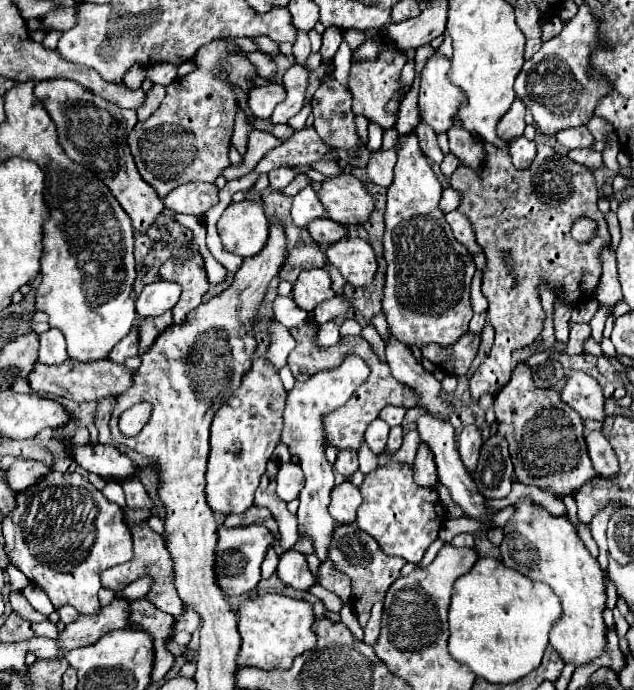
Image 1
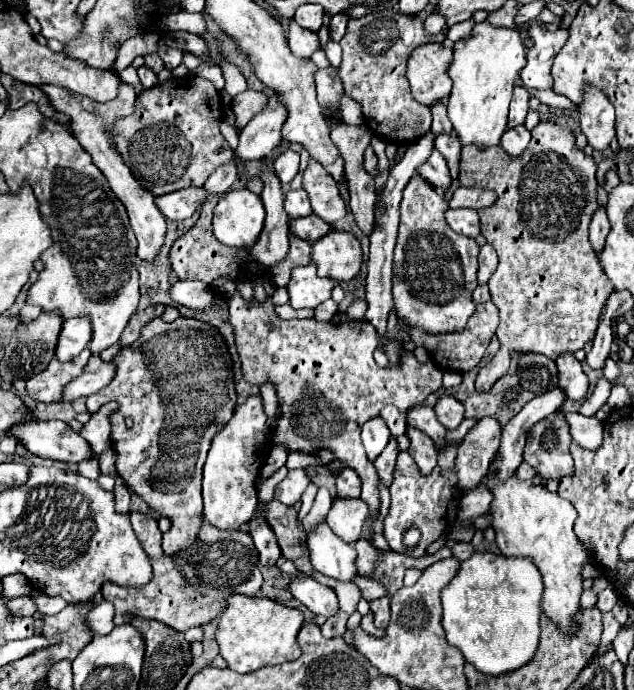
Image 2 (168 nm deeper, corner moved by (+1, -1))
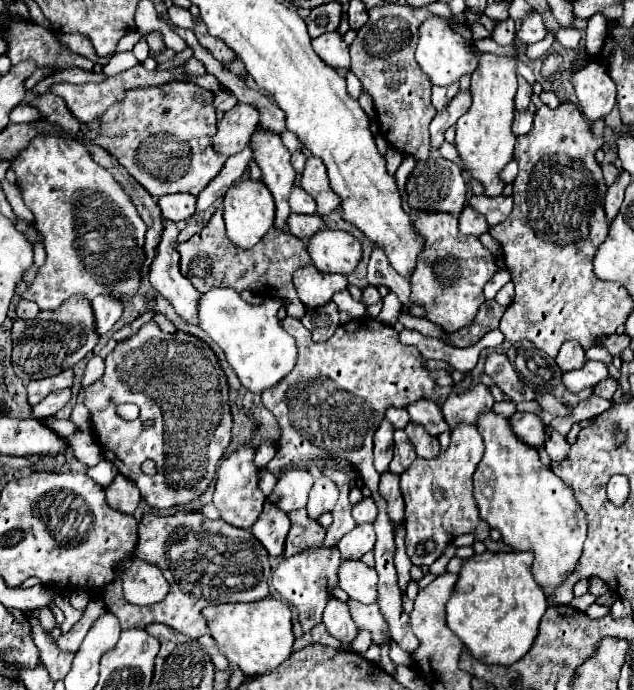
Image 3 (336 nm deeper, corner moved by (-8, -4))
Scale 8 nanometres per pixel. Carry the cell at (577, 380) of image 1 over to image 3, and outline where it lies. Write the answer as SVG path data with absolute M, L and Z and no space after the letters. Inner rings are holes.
M570 340L566 344L562 344L558 356L556 356L556 364L562 368L562 370L578 370L582 368L586 362L586 354L584 354L584 348Z

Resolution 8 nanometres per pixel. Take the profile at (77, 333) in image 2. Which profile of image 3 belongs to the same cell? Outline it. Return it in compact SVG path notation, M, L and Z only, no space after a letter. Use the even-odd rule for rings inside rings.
M100 294L92 300L92 308L94 308L94 314L96 314L98 334L104 336L118 322L118 318L122 316L124 302L122 302L122 298Z

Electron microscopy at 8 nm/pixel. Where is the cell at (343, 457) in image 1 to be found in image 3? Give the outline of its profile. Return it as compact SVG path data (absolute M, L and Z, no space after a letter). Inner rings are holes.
M364 498L360 504L356 504L352 508L352 516L354 516L354 520L358 524L364 524L364 522L372 524L376 520L376 516L378 516L378 506L376 506L376 502L372 498Z

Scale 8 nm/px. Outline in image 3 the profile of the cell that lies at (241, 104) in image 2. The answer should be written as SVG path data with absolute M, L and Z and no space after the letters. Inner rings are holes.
M236 104L224 112L224 118L216 122L216 134L212 136L214 152L222 156L234 156L248 146L250 136L258 124L258 110L250 104Z

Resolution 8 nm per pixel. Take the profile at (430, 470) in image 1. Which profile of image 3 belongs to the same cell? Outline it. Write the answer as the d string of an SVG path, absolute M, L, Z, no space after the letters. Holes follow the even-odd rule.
M408 422L408 426L404 428L404 432L408 434L408 438L412 440L412 444L416 446L416 454L420 458L434 458L440 452L440 444L438 438L430 436L422 426Z

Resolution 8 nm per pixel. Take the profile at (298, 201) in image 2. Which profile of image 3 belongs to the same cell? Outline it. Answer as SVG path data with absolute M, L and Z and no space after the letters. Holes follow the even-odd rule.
M294 186L290 194L290 210L296 214L316 214L316 204L300 186Z

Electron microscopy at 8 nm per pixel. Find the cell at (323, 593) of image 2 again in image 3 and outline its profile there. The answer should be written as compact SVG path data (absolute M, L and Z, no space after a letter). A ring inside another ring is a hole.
M336 598L330 600L330 606L326 606L326 610L324 610L324 626L334 638L338 638L344 644L350 644L358 632L354 620L350 618L348 604L344 604Z

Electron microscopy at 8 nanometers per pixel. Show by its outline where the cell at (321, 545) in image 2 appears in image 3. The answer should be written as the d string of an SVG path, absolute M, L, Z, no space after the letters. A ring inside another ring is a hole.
M348 560L342 562L338 578L340 578L340 588L352 600L358 600L362 604L378 602L378 592L376 592L378 576L374 568L368 568L364 562L358 560Z

